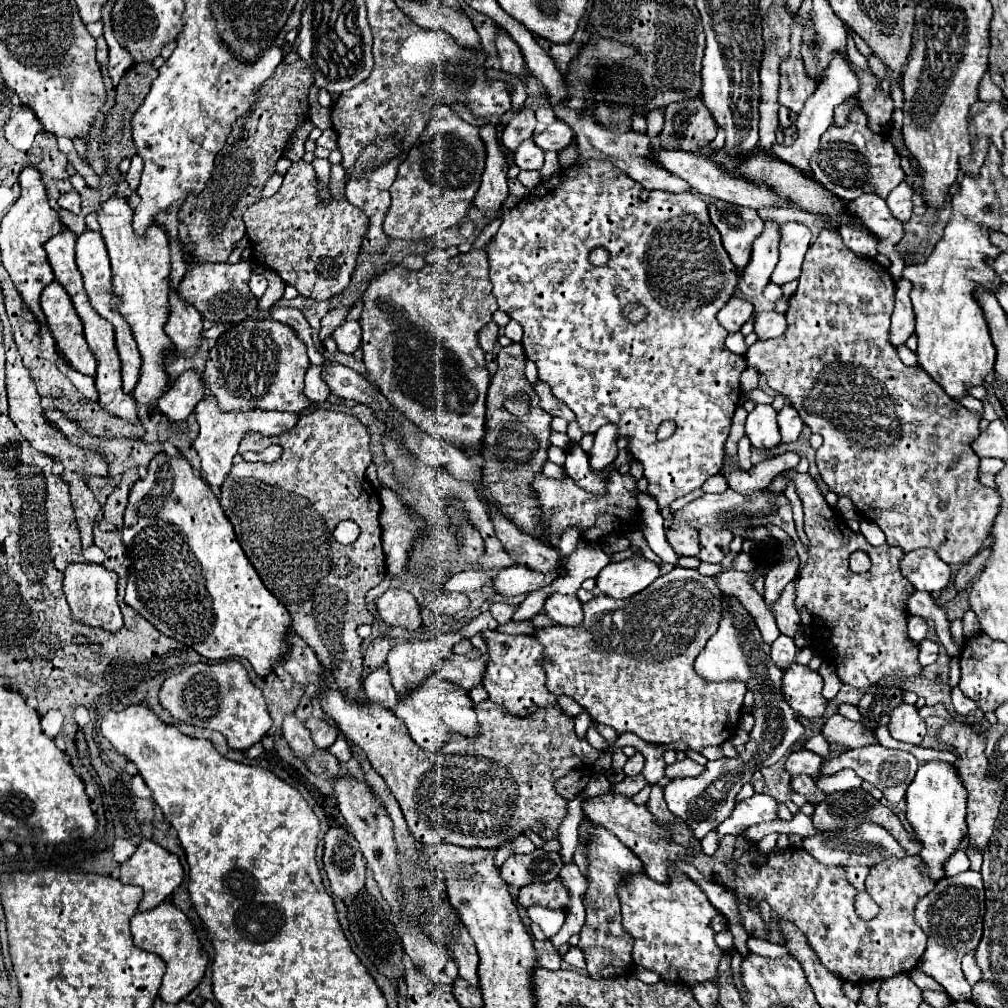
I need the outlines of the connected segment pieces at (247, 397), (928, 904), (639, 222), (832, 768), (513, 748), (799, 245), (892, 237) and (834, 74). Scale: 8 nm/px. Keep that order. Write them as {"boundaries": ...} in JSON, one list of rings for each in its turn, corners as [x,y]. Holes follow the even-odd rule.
{"boundaries":[[[[273,319],[253,321],[227,329],[209,351],[203,371],[207,393],[217,397],[219,409],[227,411],[293,411],[301,413],[309,399],[303,395],[303,379],[309,369],[309,359],[303,341],[289,325]]],[[[963,871],[955,877],[945,877],[943,881],[937,881],[935,889],[931,893],[927,893],[927,897],[919,899],[919,905],[915,907],[915,923],[927,933],[927,949],[923,953],[923,957],[919,959],[919,969],[925,971],[927,975],[931,975],[933,979],[937,979],[941,985],[945,985],[947,994],[955,1001],[969,1001],[972,998],[972,988],[965,973],[961,969],[961,959],[969,953],[975,951],[981,935],[983,935],[983,913],[985,913],[985,891],[983,891],[983,883],[981,883],[981,873],[977,871]]],[[[585,161],[585,163],[575,163],[573,167],[559,169],[555,175],[547,177],[541,181],[541,185],[529,195],[523,197],[511,211],[503,215],[503,223],[493,237],[493,243],[489,247],[489,279],[493,283],[493,295],[499,303],[499,309],[505,311],[511,319],[519,321],[523,327],[523,349],[525,355],[537,365],[539,379],[545,381],[555,397],[565,401],[569,409],[575,413],[579,427],[583,433],[595,433],[599,427],[607,423],[617,423],[621,429],[621,437],[631,437],[629,441],[629,451],[637,461],[643,465],[643,473],[649,479],[649,489],[647,493],[657,499],[659,509],[665,505],[673,503],[675,499],[691,493],[693,489],[699,489],[707,477],[715,475],[721,471],[721,459],[723,459],[723,449],[725,449],[725,439],[729,435],[729,425],[735,407],[739,405],[741,397],[741,387],[739,387],[739,375],[745,371],[745,359],[741,355],[731,353],[725,349],[725,337],[727,331],[719,325],[717,313],[721,307],[731,299],[737,287],[737,269],[725,251],[721,243],[721,235],[715,229],[715,225],[709,219],[707,205],[699,197],[691,193],[681,193],[673,195],[667,191],[649,191],[643,189],[637,181],[631,181],[627,173],[621,169],[613,167],[609,161]],[[593,247],[605,247],[611,253],[611,261],[605,267],[595,267],[589,261],[589,253]],[[625,305],[643,305],[647,309],[647,315],[639,323],[631,323],[623,317]],[[663,421],[675,421],[677,431],[665,439],[657,439],[657,427]]],[[[865,745],[865,747],[857,747],[857,749],[845,749],[839,757],[827,759],[823,763],[823,773],[821,775],[833,775],[833,773],[837,773],[837,771],[841,771],[845,767],[853,769],[861,779],[865,779],[865,781],[873,783],[877,789],[881,789],[889,803],[899,803],[905,797],[905,789],[913,781],[919,763],[907,751],[887,749],[883,745]]],[[[323,687],[319,695],[321,709],[335,721],[339,731],[361,747],[373,769],[385,779],[391,795],[401,805],[411,835],[421,843],[453,843],[467,849],[501,847],[517,835],[527,831],[537,833],[543,841],[559,837],[559,825],[567,817],[569,801],[555,789],[555,781],[577,769],[587,769],[603,751],[589,745],[585,737],[575,733],[573,717],[559,705],[535,709],[527,717],[515,717],[499,709],[491,699],[473,705],[479,719],[479,737],[451,737],[441,751],[423,751],[407,733],[407,727],[393,711],[377,701],[351,701],[341,689]]],[[[783,223],[779,237],[779,263],[771,275],[771,281],[783,285],[799,279],[803,257],[811,245],[811,231],[803,223]]],[[[863,195],[863,197],[857,197],[853,199],[851,203],[847,203],[847,209],[857,215],[861,219],[861,223],[873,231],[877,237],[879,237],[879,243],[877,251],[880,254],[884,254],[890,260],[892,260],[889,268],[889,273],[893,278],[901,278],[902,272],[906,266],[901,255],[896,251],[896,245],[901,241],[903,233],[905,233],[905,225],[901,221],[895,221],[895,217],[891,217],[891,211],[887,209],[887,201],[881,199],[881,197],[875,197],[875,195]]],[[[833,53],[833,59],[829,61],[827,65],[827,73],[823,75],[823,79],[819,81],[815,93],[805,101],[805,107],[799,111],[799,117],[797,117],[797,123],[795,123],[795,141],[793,145],[783,145],[779,141],[775,141],[773,145],[773,153],[775,157],[779,157],[781,161],[785,163],[791,163],[795,165],[797,169],[805,171],[805,173],[811,173],[811,167],[809,167],[809,159],[813,155],[813,151],[819,147],[819,137],[827,131],[827,127],[831,125],[831,117],[833,117],[833,109],[843,103],[847,97],[855,95],[859,89],[859,79],[857,79],[857,73],[855,69],[851,67],[849,59],[843,55],[843,53]]]]}

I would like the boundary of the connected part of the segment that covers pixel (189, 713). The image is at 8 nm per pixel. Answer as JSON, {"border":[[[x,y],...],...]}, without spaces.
{"border":[[[235,659],[215,665],[195,663],[185,671],[181,671],[179,675],[171,675],[161,685],[159,703],[177,721],[223,733],[229,747],[239,751],[245,751],[257,741],[261,741],[273,723],[267,713],[267,705],[261,695],[261,689],[249,681],[247,669]]]}

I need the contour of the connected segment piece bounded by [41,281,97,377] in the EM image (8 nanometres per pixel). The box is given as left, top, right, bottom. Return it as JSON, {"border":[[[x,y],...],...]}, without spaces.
{"border":[[[57,281],[49,283],[49,285],[43,289],[43,293],[41,293],[41,309],[43,309],[43,313],[45,313],[45,319],[47,319],[49,331],[51,331],[53,339],[55,339],[55,345],[57,345],[57,349],[61,351],[61,355],[65,357],[65,361],[67,361],[75,371],[93,377],[93,375],[95,375],[95,369],[97,369],[97,361],[95,361],[95,357],[93,357],[93,353],[91,353],[91,349],[89,349],[85,337],[83,337],[81,319],[79,319],[79,315],[75,313],[67,291],[65,291]]]}

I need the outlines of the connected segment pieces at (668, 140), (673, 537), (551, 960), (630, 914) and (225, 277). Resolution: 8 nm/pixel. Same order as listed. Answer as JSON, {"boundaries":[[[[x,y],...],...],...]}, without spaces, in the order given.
{"boundaries":[[[[695,97],[695,101],[679,101],[665,109],[661,147],[697,151],[701,145],[715,139],[717,129],[701,97]]],[[[671,525],[667,529],[667,541],[677,555],[699,555],[697,529],[691,525]]],[[[551,953],[551,955],[541,955],[539,957],[539,967],[545,967],[545,969],[551,969],[551,971],[557,971],[561,967],[561,957],[557,953]]],[[[679,869],[671,873],[671,881],[665,885],[647,875],[633,875],[619,887],[619,901],[623,927],[635,937],[633,961],[637,965],[659,973],[663,981],[675,981],[687,987],[705,981],[717,985],[719,963],[727,951],[715,943],[715,931],[711,929],[717,909],[709,903],[697,883]]],[[[239,259],[235,265],[231,263],[199,263],[191,267],[181,281],[179,295],[193,303],[199,313],[213,323],[233,323],[245,317],[251,317],[257,311],[257,297],[249,291],[251,277],[251,261]]]]}

